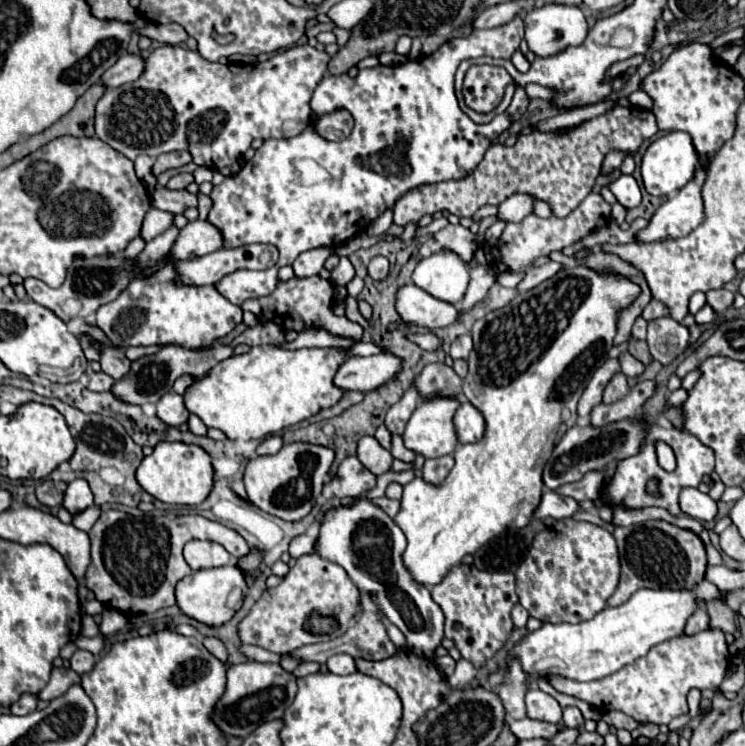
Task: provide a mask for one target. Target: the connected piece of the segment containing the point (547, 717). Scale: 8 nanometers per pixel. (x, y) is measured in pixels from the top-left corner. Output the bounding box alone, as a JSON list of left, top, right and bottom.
[525,688,561,724]

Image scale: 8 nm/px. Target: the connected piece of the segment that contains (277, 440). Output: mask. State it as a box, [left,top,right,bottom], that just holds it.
[257,434,283,454]

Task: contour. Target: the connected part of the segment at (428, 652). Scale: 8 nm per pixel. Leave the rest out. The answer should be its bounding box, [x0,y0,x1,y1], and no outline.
[315,500,443,660]

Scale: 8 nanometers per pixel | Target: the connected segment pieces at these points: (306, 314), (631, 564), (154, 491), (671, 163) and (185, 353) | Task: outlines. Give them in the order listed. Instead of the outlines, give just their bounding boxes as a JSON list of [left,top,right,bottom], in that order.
[[241,276,363,340],[607,520,705,606],[137,442,213,504],[641,132,697,196],[111,344,233,404]]

